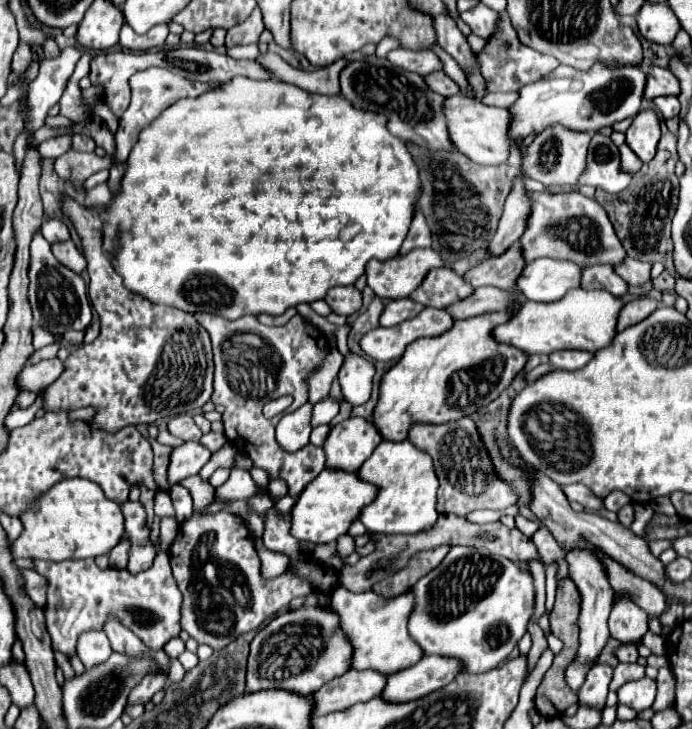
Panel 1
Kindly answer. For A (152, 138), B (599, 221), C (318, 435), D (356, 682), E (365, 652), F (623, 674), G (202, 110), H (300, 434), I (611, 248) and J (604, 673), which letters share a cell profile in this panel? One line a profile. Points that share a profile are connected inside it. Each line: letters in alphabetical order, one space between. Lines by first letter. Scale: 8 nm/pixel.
A G
B I
C
D
E
F
H
J

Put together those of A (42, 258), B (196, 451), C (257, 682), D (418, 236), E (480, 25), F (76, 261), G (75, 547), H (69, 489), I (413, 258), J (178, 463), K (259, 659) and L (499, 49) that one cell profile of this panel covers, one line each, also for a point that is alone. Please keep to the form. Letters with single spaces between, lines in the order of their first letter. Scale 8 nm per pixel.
A
B J
C K
D
E
F
G H
I
L

